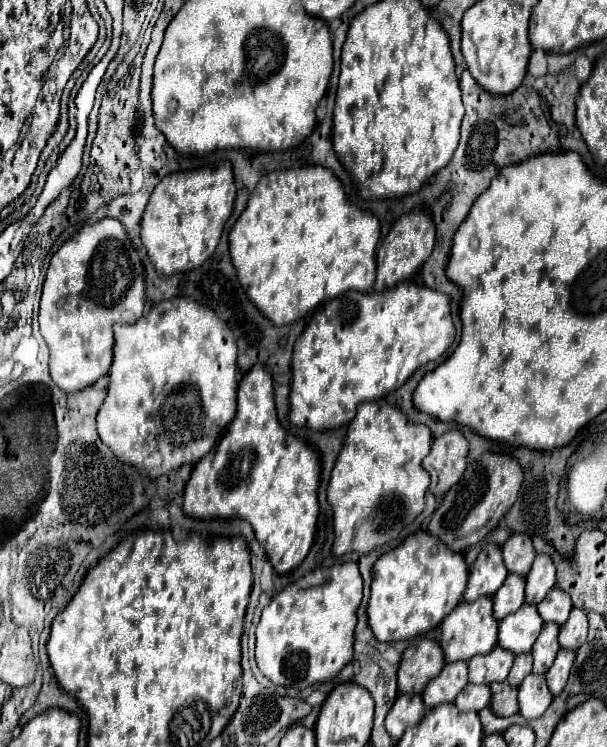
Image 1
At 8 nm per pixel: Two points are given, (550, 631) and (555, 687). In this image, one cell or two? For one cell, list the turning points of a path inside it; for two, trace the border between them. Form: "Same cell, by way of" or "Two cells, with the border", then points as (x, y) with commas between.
Two cells, with the border (545, 675), (549, 671), (549, 668), (551, 668), (551, 666), (553, 665), (553, 662), (557, 657), (557, 652), (559, 652), (559, 650), (562, 647)

